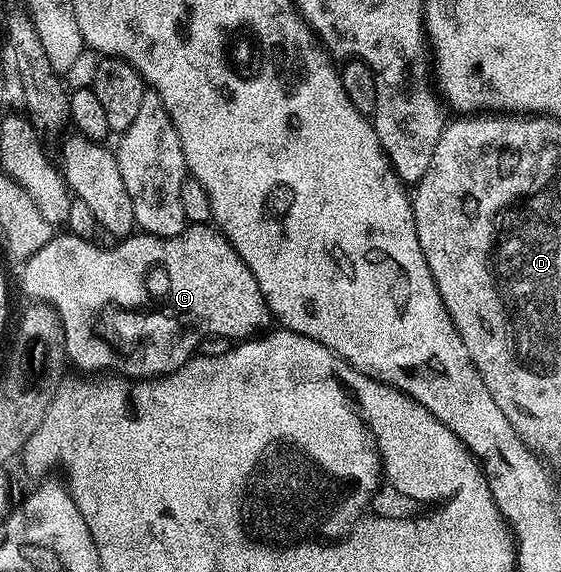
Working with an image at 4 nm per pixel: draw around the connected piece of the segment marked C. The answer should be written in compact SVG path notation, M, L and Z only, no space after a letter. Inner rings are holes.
M193 223L183 228L179 235L174 235L168 239L162 239L156 235L146 233L132 233L119 243L116 247L111 247L108 251L98 251L92 240L82 239L70 233L52 234L51 240L33 257L29 257L22 264L23 267L23 291L32 300L46 301L55 307L60 315L61 323L64 325L65 349L67 358L72 364L74 362L80 367L80 372L91 373L96 371L106 371L109 373L118 372L124 377L132 379L150 379L161 375L168 375L171 371L176 371L181 365L185 365L188 359L196 354L198 345L203 339L210 335L229 338L232 341L243 341L254 336L269 320L267 302L261 293L261 285L257 285L257 277L249 273L249 265L241 261L241 257L233 249L233 245L214 226L205 223Z

